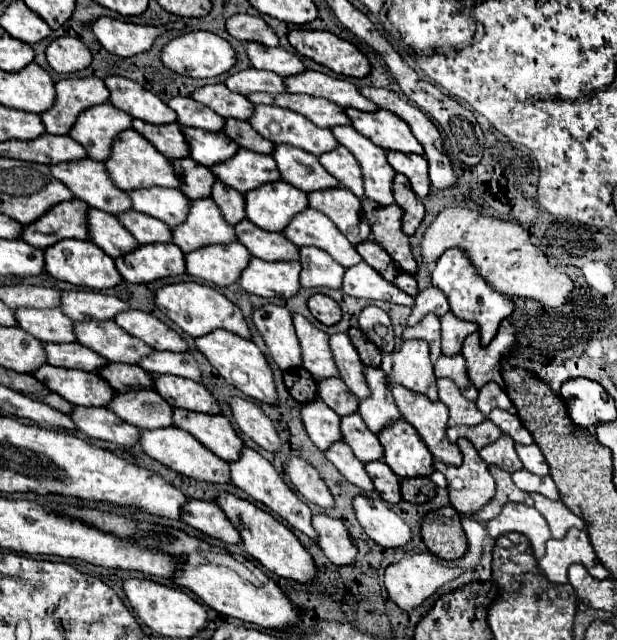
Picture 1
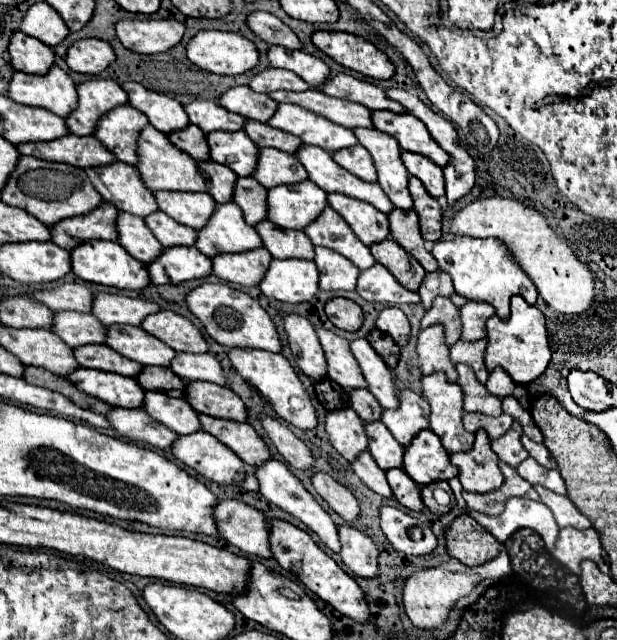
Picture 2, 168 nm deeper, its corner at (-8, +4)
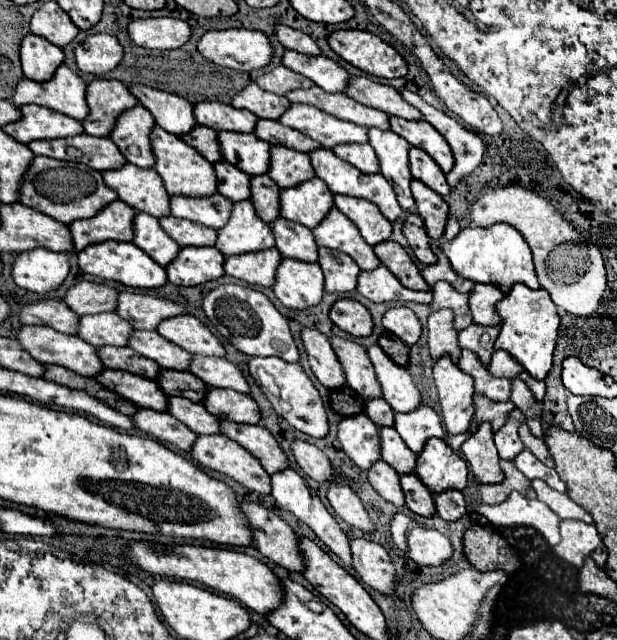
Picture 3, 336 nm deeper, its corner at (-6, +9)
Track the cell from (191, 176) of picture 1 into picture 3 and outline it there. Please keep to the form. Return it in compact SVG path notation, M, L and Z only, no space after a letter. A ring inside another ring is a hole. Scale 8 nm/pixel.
M226 161L214 163L214 171L218 177L218 193L230 201L244 201L250 197L250 175L234 169L234 165Z

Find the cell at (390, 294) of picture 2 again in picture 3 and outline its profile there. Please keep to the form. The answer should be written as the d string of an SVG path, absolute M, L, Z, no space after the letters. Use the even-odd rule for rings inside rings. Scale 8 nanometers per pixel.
M378 265L372 271L362 271L358 275L358 287L356 287L366 299L374 303L382 301L416 301L416 303L430 303L432 293L430 291L412 291L404 287L384 265Z

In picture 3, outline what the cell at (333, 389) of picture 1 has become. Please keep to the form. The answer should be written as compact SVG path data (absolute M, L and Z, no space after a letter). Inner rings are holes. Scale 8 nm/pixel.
M382 397L378 399L368 399L364 405L364 413L378 425L394 425L394 411L390 409L390 405L386 405L386 401L382 401Z

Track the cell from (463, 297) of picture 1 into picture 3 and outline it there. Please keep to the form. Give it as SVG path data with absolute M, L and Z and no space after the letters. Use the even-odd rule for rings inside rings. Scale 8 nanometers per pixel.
M498 223L488 229L466 227L452 241L440 241L440 249L450 259L452 269L460 277L472 279L476 283L492 283L496 287L502 287L504 295L514 283L526 283L530 289L540 287L528 243L514 227L506 223Z

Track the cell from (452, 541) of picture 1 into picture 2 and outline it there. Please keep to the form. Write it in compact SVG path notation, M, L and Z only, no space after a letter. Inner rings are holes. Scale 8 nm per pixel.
M460 514L446 530L448 554L466 566L482 566L502 550L502 544L468 514Z

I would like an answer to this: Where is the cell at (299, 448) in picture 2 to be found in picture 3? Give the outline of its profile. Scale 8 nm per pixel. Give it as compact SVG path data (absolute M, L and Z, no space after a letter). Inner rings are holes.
M294 439L290 443L290 449L294 453L294 459L296 463L300 465L300 469L316 479L316 481L328 481L332 477L332 469L330 469L330 461L328 457L318 449L314 447L312 443L308 441L300 441L300 439Z

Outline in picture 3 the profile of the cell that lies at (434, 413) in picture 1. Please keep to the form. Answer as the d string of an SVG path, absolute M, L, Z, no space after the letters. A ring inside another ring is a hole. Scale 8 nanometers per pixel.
M448 355L434 363L434 383L438 389L438 399L442 407L442 423L448 435L466 433L474 415L474 381L470 375L462 373L458 365L450 361Z

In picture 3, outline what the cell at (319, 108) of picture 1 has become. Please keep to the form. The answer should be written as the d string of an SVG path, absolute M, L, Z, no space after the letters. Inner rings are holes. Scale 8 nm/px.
M312 85L310 89L294 89L286 93L290 103L308 103L314 105L338 119L358 123L362 127L378 127L378 129L390 129L388 115L382 111L376 111L372 107L364 107L362 103L350 99L344 93L326 93L318 85Z

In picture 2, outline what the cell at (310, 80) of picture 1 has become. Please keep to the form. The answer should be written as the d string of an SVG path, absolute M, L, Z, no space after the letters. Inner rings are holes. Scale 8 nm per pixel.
M350 74L332 76L330 80L324 82L324 86L320 90L328 96L334 96L334 98L358 102L370 110L390 110L390 112L398 112L398 114L406 112L406 108L402 104L390 100L382 88L378 88L370 82L358 80Z

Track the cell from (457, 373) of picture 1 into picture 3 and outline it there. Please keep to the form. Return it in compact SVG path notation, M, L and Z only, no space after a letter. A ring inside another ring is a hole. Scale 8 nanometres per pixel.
M470 325L464 331L458 333L458 343L462 349L468 349L478 355L482 365L490 363L490 357L494 353L494 341L498 337L500 327L482 327L482 325Z

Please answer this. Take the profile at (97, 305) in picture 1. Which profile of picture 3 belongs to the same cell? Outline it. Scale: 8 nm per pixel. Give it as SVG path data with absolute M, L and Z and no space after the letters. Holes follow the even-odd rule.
M120 291L118 293L118 307L116 313L122 315L122 319L130 321L134 329L156 329L156 325L162 319L174 317L184 313L184 307L166 299L142 295L142 293L130 293Z

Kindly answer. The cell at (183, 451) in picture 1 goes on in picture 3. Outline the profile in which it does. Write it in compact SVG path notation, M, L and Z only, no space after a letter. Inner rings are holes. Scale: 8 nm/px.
M198 435L190 455L206 469L222 473L250 491L270 493L270 475L256 457L224 435Z

